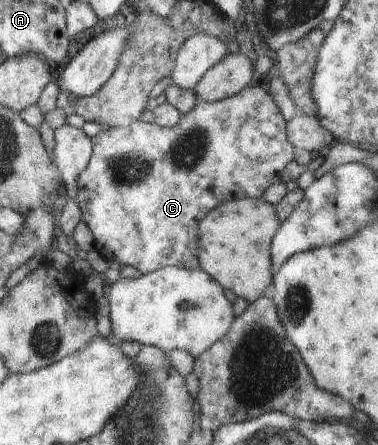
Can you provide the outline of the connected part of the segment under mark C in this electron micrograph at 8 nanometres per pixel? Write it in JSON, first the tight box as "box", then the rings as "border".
{"box":[75,87,294,273],"border":[[[246,87],[220,101],[209,102],[198,99],[194,107],[180,117],[180,121],[171,128],[142,120],[133,121],[130,125],[117,128],[103,129],[96,137],[91,138],[93,150],[88,165],[80,172],[77,179],[78,193],[75,202],[78,204],[85,221],[96,239],[96,250],[107,259],[114,258],[121,265],[138,268],[140,273],[156,271],[163,267],[176,266],[179,268],[194,269],[200,267],[198,256],[198,233],[199,223],[218,204],[232,201],[236,198],[260,198],[263,193],[273,184],[280,181],[280,175],[284,167],[294,160],[294,146],[288,141],[286,121],[274,103],[272,96],[262,87]]]}

